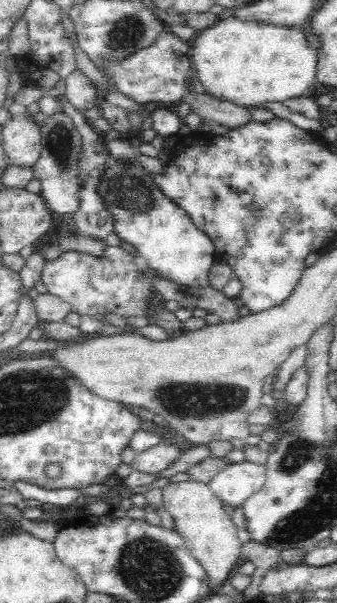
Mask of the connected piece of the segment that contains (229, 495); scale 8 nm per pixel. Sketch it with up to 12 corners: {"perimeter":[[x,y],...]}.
{"perimeter":[[231,463],[208,484],[223,505],[239,509],[261,490],[264,466]]}

